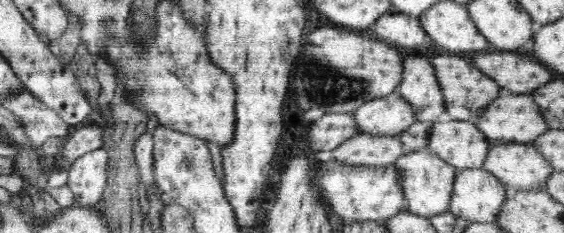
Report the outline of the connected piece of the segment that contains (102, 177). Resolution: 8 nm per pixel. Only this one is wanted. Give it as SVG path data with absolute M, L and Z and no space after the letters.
M104 148L85 153L74 161L68 171L67 185L73 193L75 205L101 208L102 195L106 187L106 181L108 181L108 164L109 155Z

